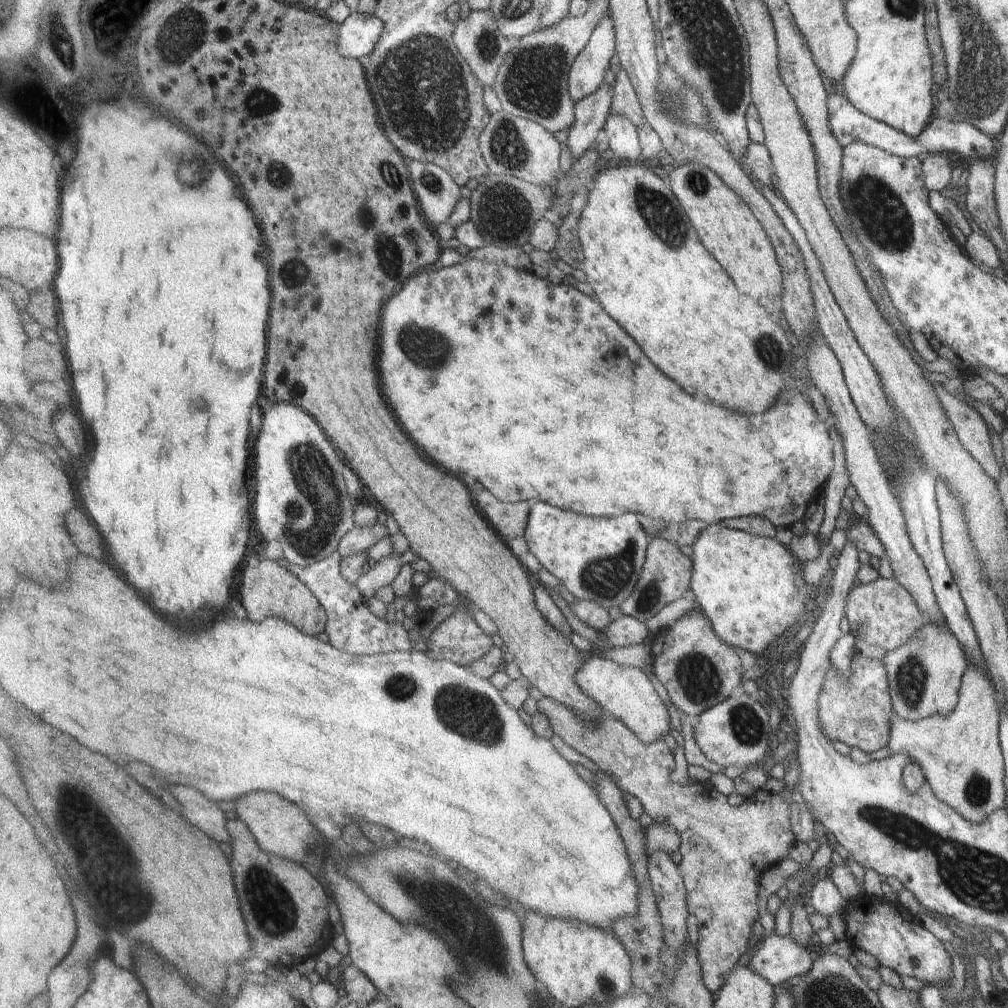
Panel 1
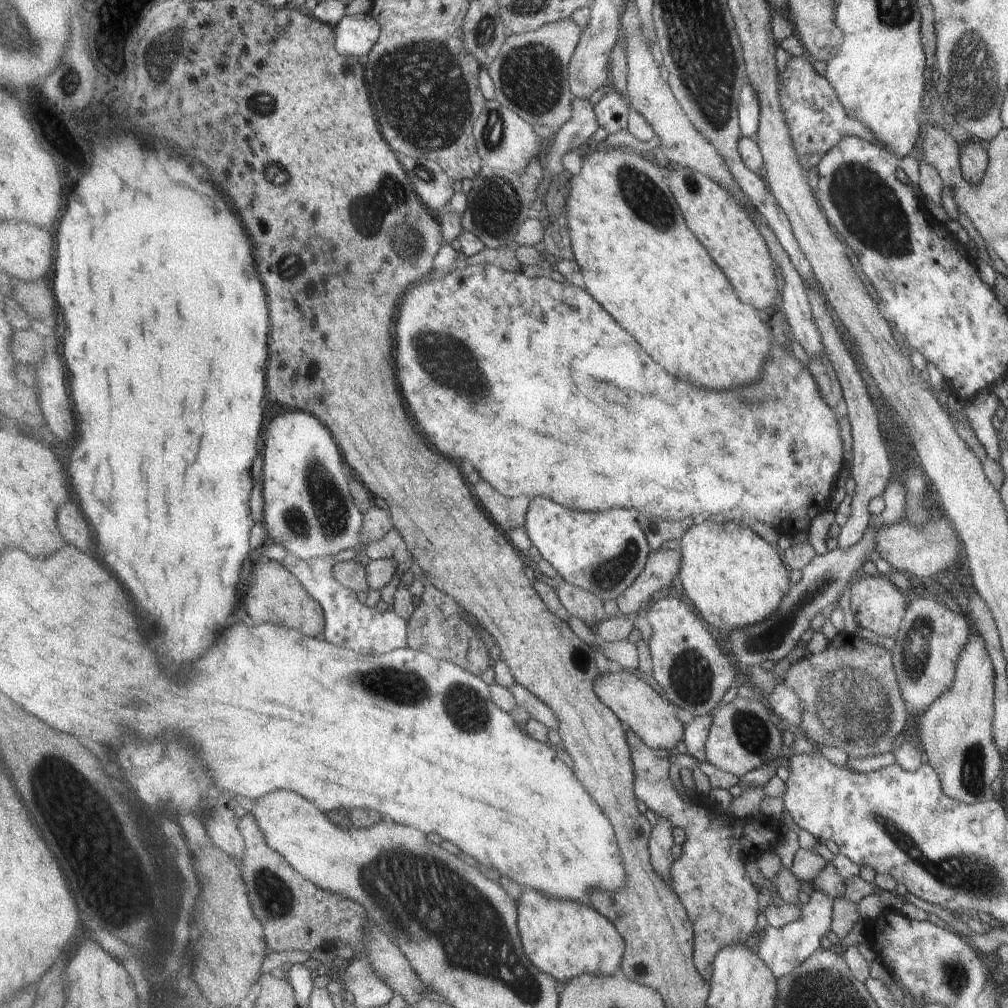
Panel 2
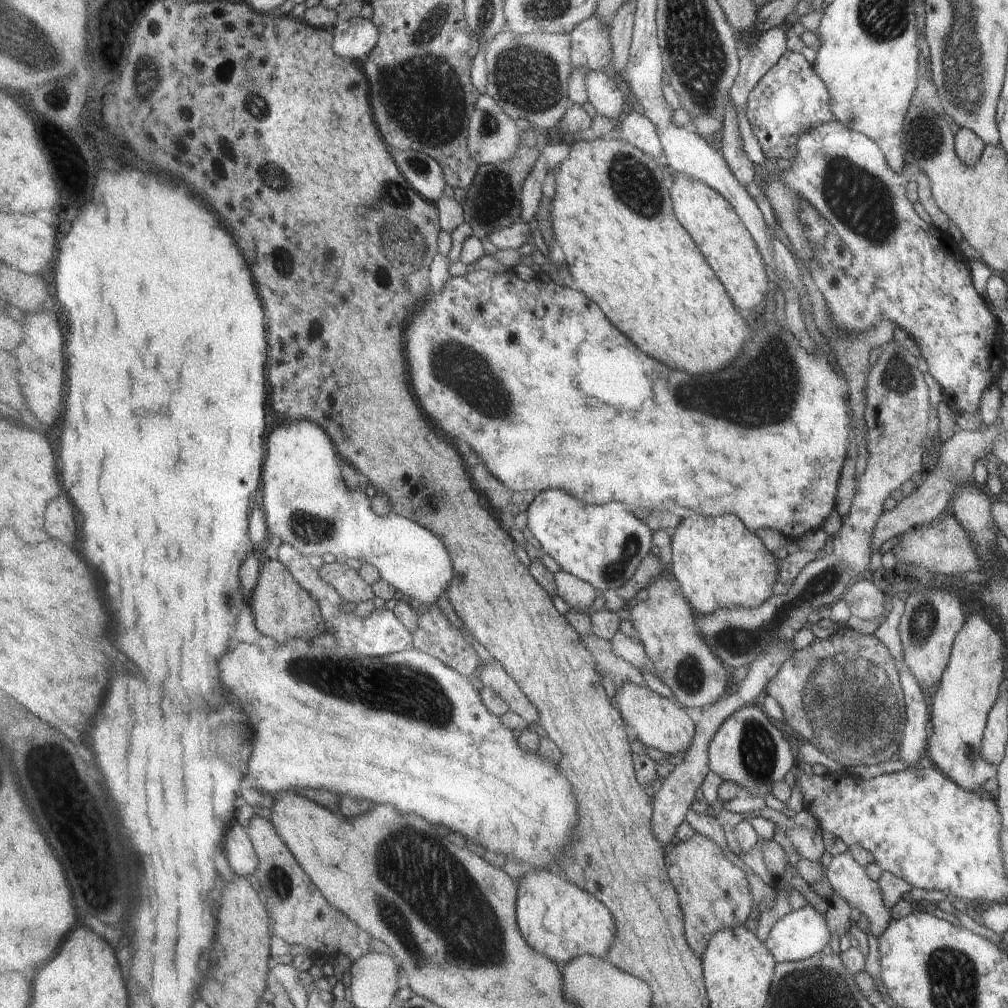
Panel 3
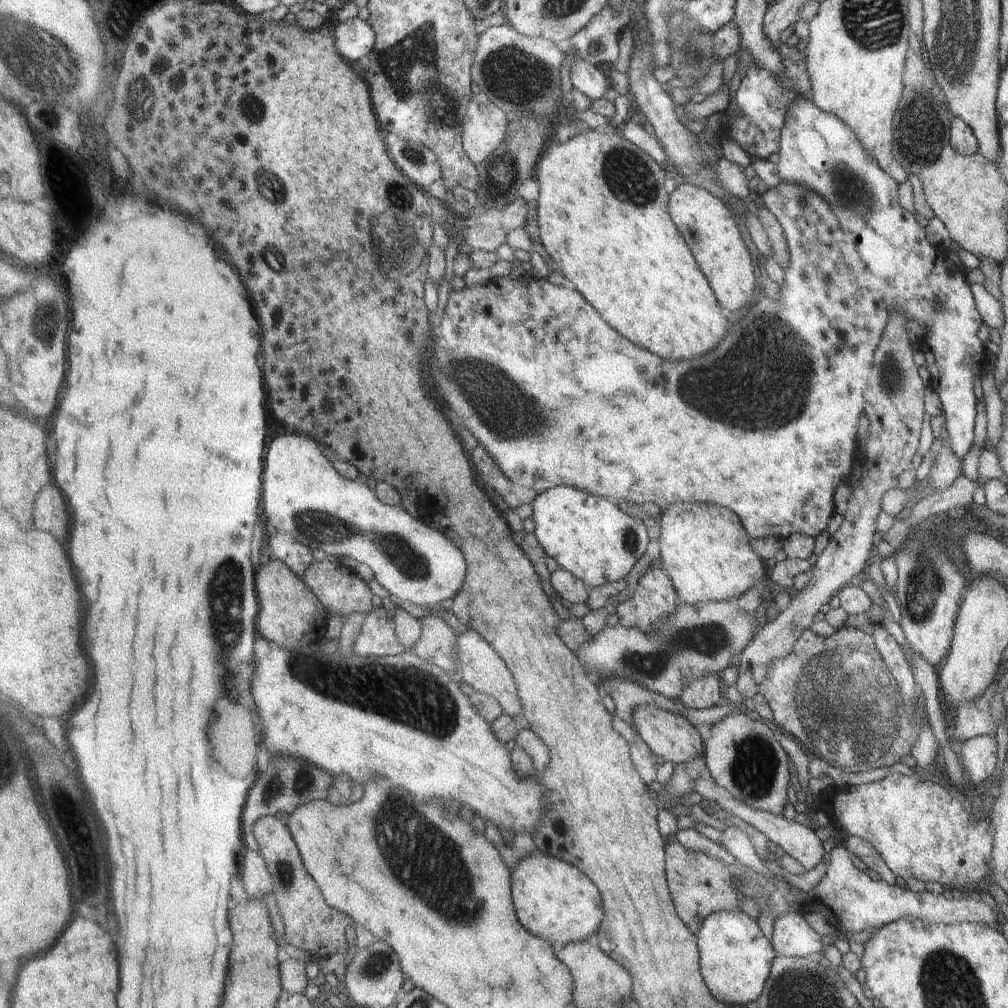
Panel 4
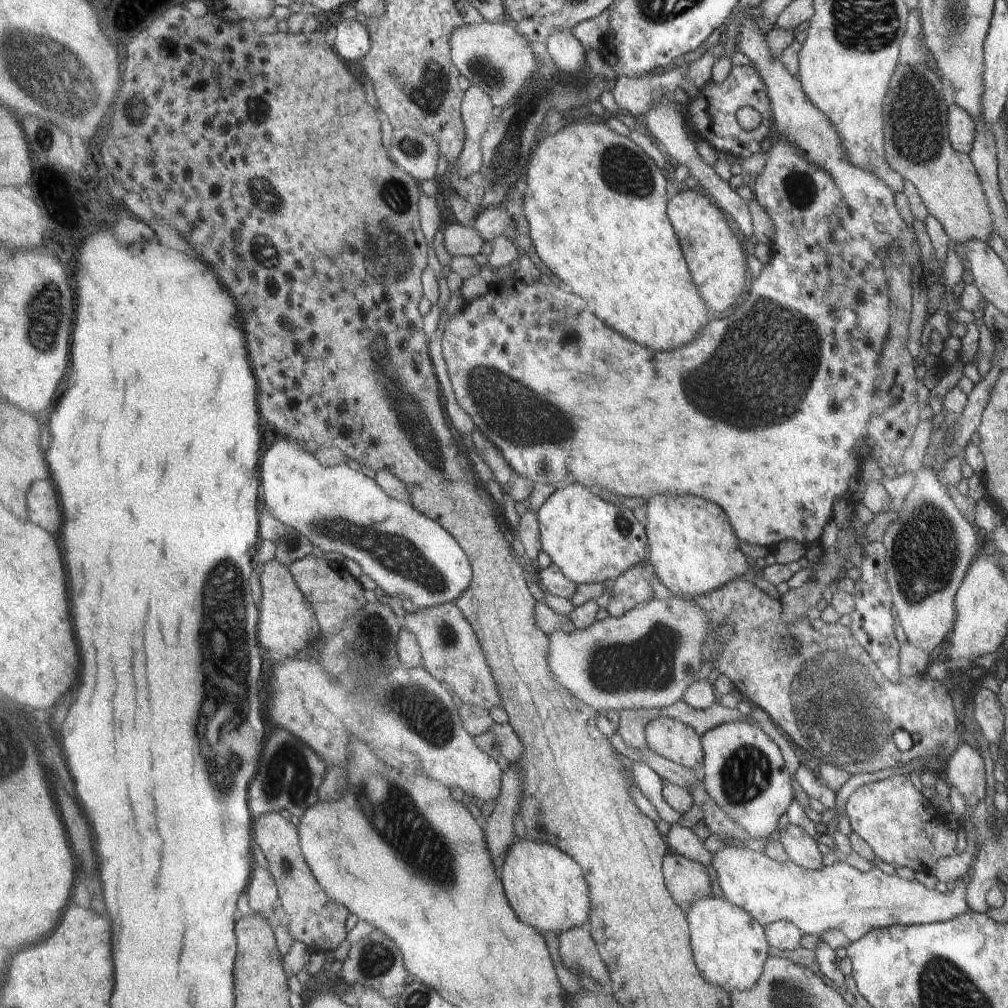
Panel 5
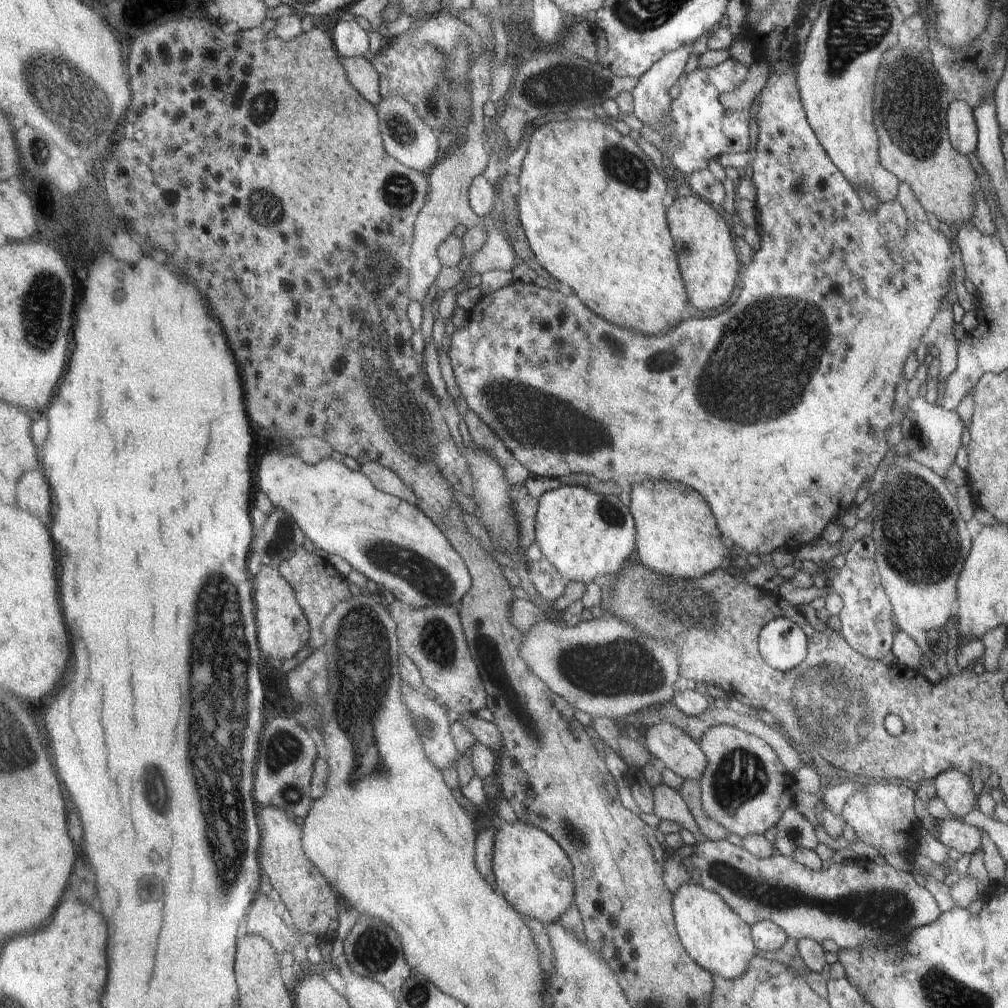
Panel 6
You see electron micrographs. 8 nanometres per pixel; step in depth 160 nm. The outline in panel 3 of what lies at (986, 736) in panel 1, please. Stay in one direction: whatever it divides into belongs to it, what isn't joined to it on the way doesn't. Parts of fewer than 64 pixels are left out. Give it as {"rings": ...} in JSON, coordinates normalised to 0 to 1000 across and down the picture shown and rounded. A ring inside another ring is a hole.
{"rings":[[[963,610],[945,636],[939,661],[921,701],[924,727],[919,732],[919,749],[936,770],[962,787],[975,787],[975,778],[981,772],[988,772],[988,761],[973,752],[972,736],[979,707],[994,677],[993,645],[994,633],[983,623],[981,616]]]}

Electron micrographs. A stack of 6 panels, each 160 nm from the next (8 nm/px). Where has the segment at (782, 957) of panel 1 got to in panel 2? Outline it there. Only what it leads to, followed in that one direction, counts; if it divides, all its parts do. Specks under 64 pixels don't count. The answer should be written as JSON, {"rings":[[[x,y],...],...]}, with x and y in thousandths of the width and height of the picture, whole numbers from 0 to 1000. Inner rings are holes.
{"rings":[[[811,882],[805,886],[802,895],[793,899],[795,913],[786,914],[776,921],[761,918],[757,923],[757,932],[751,938],[750,947],[760,956],[761,960],[767,964],[767,968],[773,969],[783,966],[793,956],[802,951],[813,938],[813,931],[818,929],[824,938],[831,936],[830,929],[824,925],[823,917],[825,910],[825,894],[817,886]]]}

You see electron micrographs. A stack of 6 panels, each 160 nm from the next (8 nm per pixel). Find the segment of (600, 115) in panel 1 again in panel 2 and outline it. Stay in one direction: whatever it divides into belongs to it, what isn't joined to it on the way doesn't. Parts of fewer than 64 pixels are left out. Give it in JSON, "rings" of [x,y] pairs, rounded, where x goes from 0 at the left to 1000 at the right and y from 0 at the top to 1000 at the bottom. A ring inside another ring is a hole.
{"rings":[[[568,97],[566,119],[552,131],[550,144],[538,157],[537,161],[541,170],[548,174],[557,173],[561,169],[559,155],[563,151],[570,151],[575,145],[581,144],[582,139],[594,129],[595,123],[589,105],[584,98]]]}

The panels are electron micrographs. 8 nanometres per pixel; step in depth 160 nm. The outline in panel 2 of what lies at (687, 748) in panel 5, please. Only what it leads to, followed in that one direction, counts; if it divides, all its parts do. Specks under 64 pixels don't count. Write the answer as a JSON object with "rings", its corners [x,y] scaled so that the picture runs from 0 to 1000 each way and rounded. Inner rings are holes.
{"rings":[[[617,664],[616,667],[594,670],[589,683],[592,691],[606,702],[621,720],[627,723],[646,743],[666,744],[674,734],[678,735],[680,718],[672,712],[672,700],[656,690],[634,671]]]}

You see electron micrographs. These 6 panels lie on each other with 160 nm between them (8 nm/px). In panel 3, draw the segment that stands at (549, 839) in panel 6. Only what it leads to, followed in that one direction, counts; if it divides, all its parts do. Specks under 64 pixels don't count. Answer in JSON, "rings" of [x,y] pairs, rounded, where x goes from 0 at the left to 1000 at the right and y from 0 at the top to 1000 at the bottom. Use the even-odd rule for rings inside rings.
{"rings":[[[521,862],[521,868],[515,872],[513,878],[512,906],[514,916],[517,925],[521,927],[521,933],[525,933],[525,937],[529,937],[529,940],[533,940],[533,944],[541,946],[556,958],[560,958],[564,953],[578,947],[586,947],[596,951],[602,948],[611,934],[613,919],[608,906],[595,893],[592,893],[574,878],[563,874],[558,866],[549,865],[549,863]]]}

